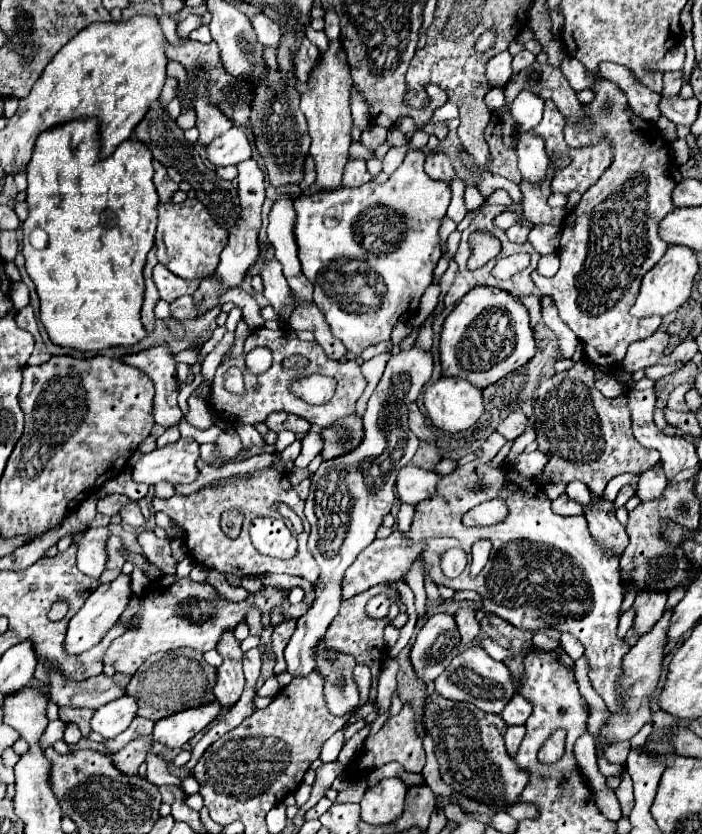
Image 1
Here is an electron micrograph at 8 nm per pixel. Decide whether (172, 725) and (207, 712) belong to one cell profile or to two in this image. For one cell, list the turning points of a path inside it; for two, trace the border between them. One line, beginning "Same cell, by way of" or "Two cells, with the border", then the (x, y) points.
Same cell, by way of (186, 724)

